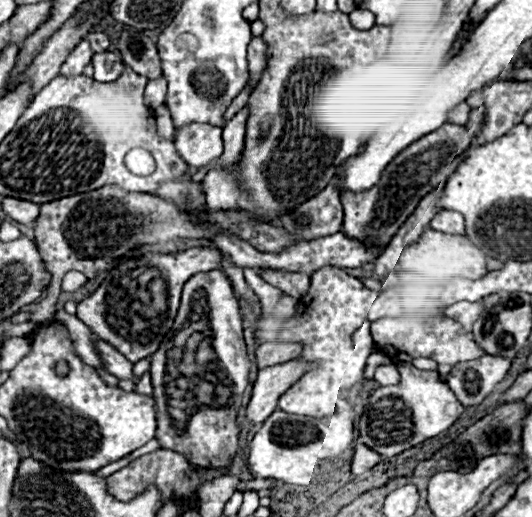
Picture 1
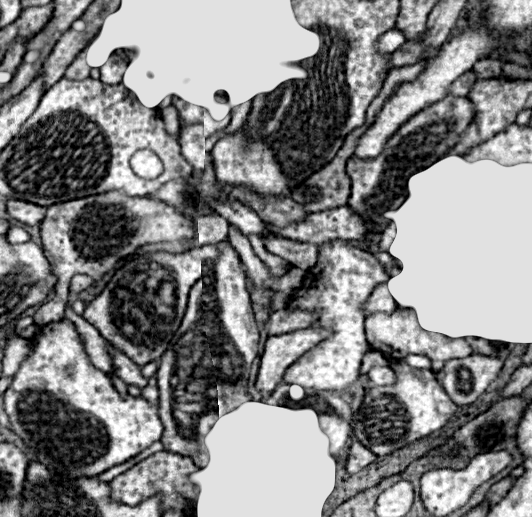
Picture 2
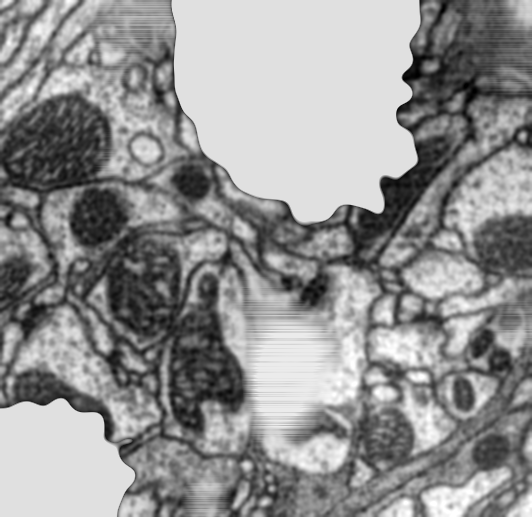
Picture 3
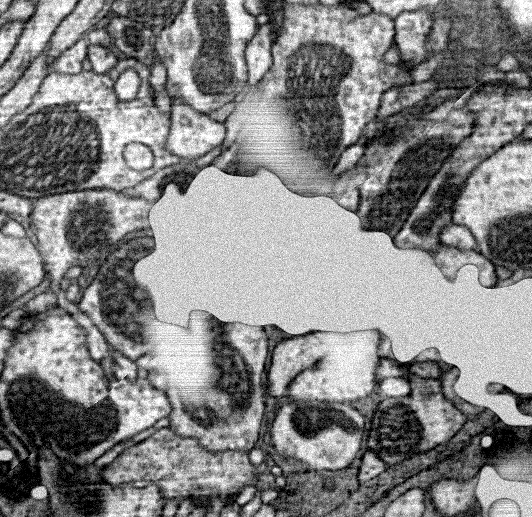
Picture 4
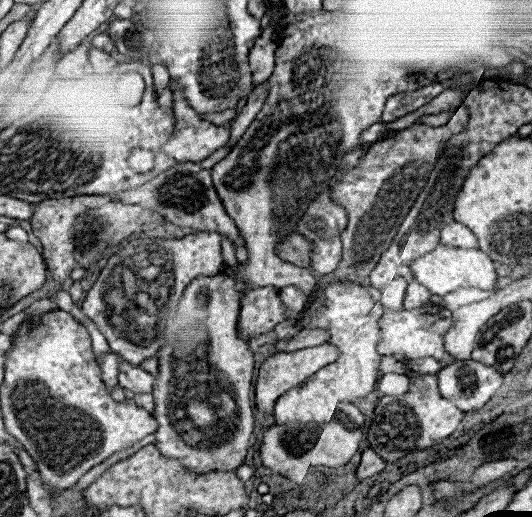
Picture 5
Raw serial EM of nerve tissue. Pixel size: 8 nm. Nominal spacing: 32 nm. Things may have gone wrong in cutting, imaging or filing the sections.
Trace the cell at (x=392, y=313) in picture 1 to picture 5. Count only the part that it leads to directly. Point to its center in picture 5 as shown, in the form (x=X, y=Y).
(x=395, y=289)

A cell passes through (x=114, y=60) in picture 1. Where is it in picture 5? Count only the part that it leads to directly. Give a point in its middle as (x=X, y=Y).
(x=105, y=65)

